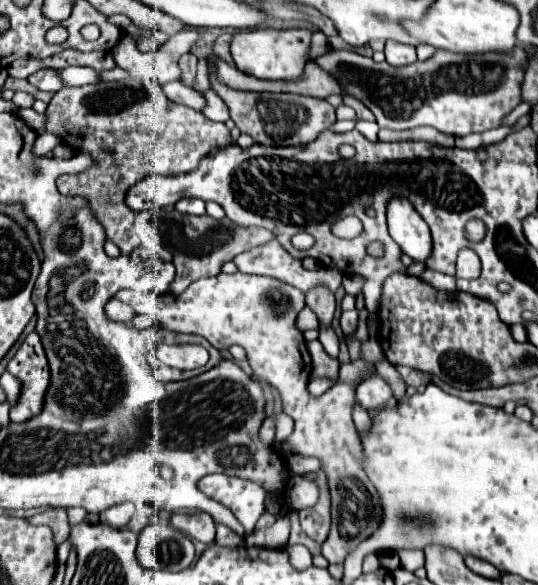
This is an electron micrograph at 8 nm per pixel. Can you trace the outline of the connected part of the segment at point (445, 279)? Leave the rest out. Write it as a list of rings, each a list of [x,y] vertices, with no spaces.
[[[426,269],[422,273],[422,281],[430,283],[432,287],[436,287],[440,291],[454,291],[456,289],[456,279],[454,277],[444,275],[444,273],[438,273],[438,271],[430,271],[430,269]]]

